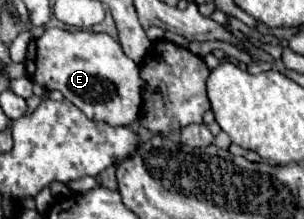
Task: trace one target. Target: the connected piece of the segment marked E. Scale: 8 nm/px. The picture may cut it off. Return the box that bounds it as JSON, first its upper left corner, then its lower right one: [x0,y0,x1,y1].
[27,29,147,125]

